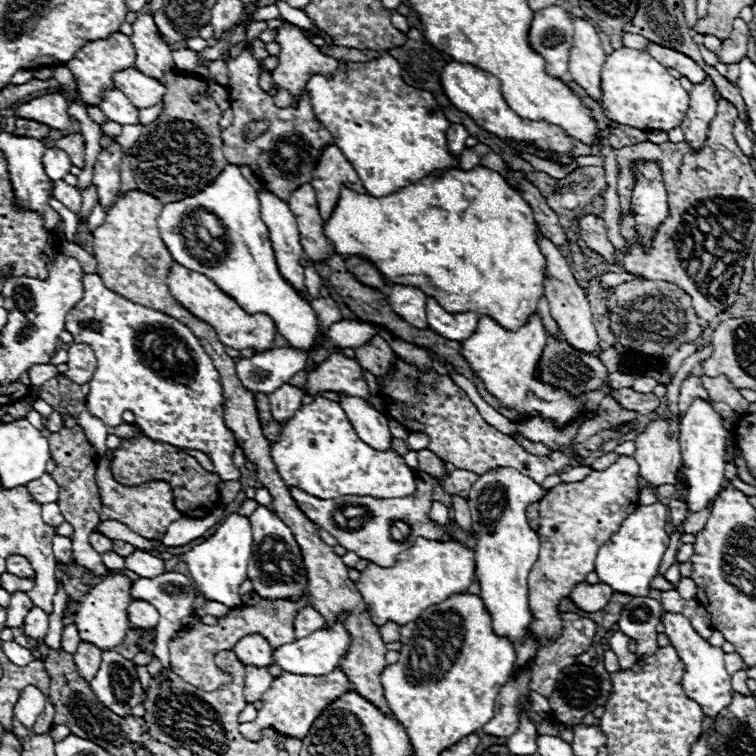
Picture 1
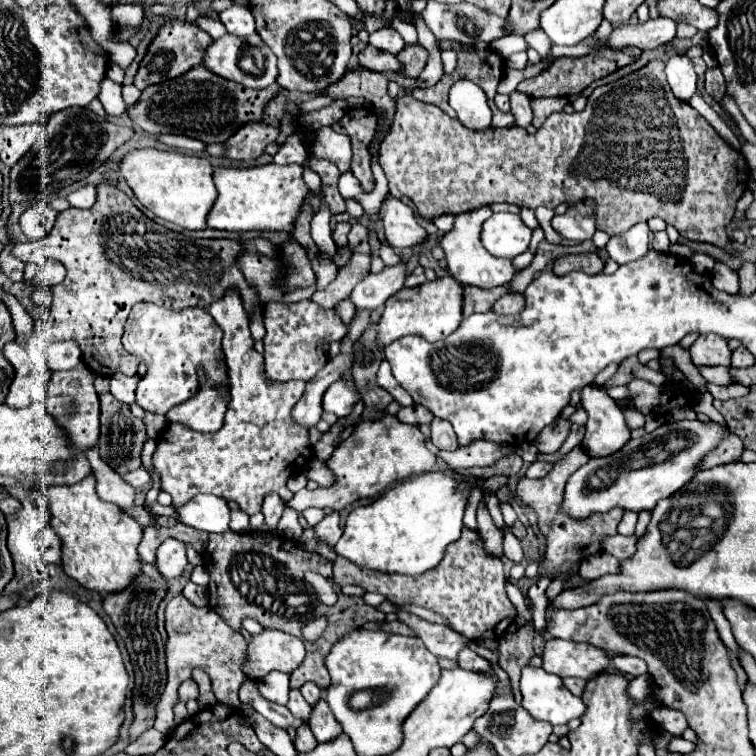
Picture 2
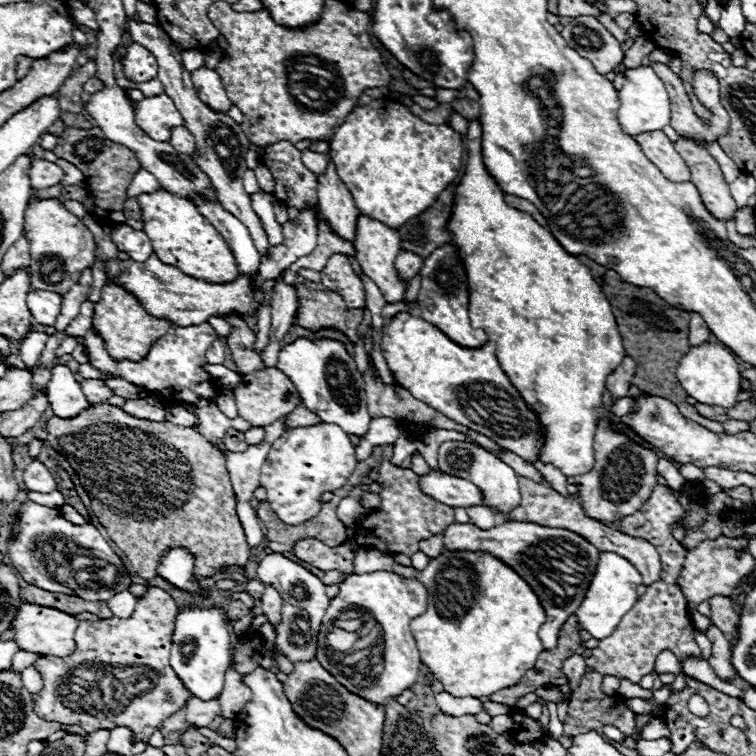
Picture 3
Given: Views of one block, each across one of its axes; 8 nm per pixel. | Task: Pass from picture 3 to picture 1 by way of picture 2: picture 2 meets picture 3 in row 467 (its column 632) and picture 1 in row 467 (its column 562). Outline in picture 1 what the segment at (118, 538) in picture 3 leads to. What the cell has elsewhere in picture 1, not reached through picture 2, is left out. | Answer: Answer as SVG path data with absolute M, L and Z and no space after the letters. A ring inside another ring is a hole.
M138 434L136 438L120 442L120 448L114 450L112 476L116 482L124 486L140 486L144 482L154 482L154 480L168 482L174 494L174 506L184 516L192 516L192 512L198 512L196 510L198 506L202 506L202 512L206 514L220 500L220 492L218 492L220 476L218 474L204 470L198 464L198 460L186 454L184 450L172 444L166 444L166 442L148 440L148 436L144 434Z

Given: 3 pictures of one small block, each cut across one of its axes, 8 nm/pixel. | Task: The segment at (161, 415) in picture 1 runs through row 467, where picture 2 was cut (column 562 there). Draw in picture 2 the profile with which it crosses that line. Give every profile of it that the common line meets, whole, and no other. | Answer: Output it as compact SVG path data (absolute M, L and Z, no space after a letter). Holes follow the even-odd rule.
M584 198L570 206L566 214L552 218L552 228L568 240L584 242L596 232L596 204L592 198Z

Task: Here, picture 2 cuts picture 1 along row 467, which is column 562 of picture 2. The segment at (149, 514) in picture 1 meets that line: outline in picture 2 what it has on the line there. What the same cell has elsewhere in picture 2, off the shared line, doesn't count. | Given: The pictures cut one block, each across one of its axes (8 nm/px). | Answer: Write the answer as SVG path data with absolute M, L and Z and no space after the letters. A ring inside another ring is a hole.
M532 98L531 105L532 110L534 110L534 126L540 128L544 124L544 120L550 114L560 112L566 102L568 102L566 98Z

